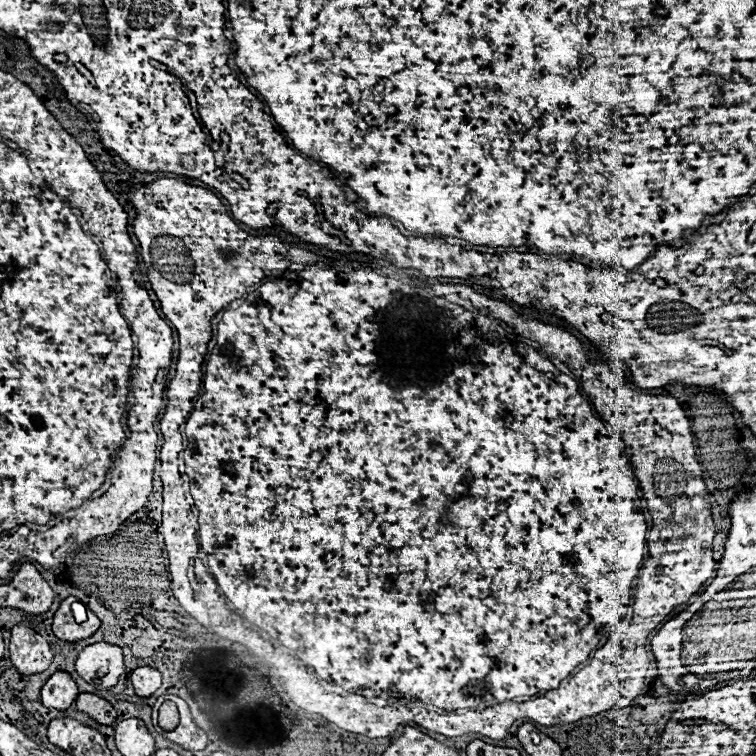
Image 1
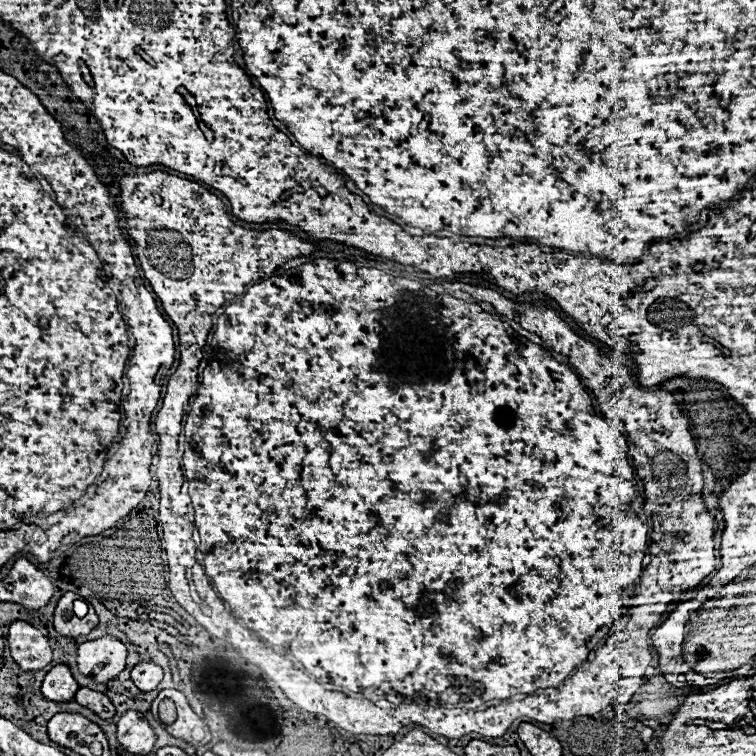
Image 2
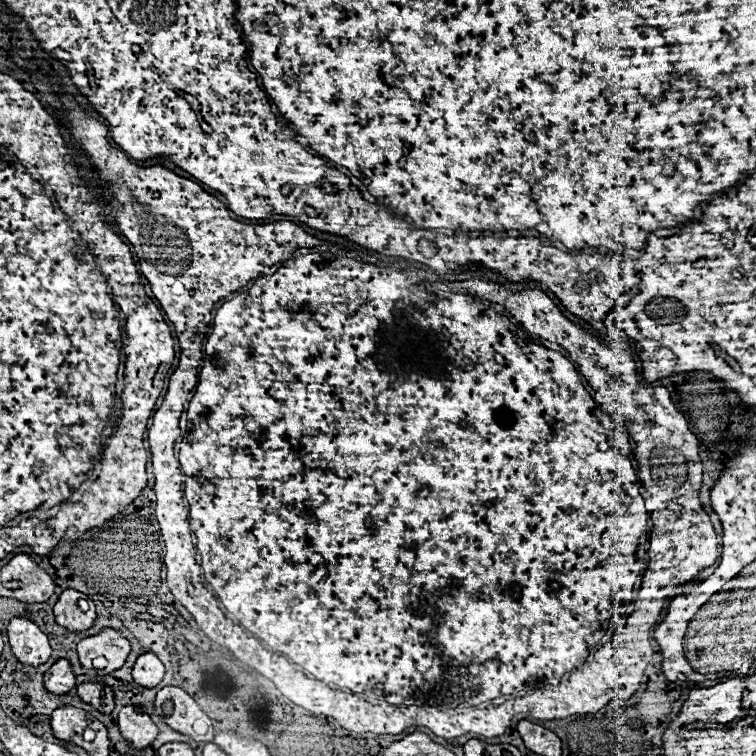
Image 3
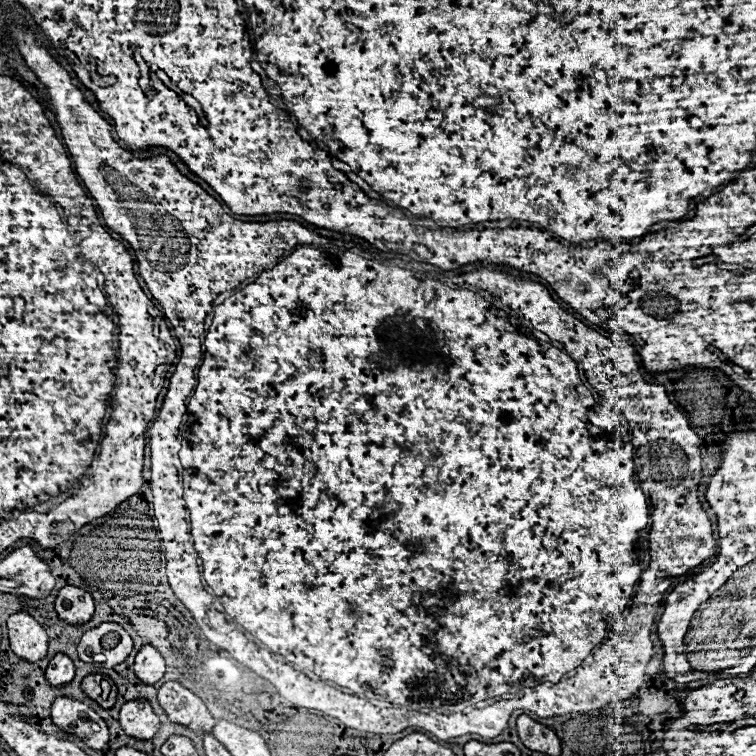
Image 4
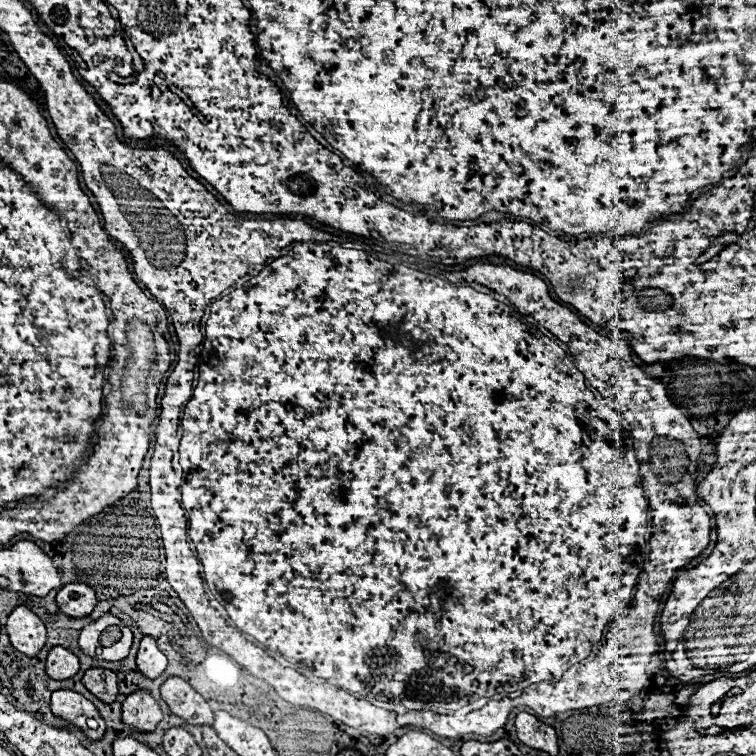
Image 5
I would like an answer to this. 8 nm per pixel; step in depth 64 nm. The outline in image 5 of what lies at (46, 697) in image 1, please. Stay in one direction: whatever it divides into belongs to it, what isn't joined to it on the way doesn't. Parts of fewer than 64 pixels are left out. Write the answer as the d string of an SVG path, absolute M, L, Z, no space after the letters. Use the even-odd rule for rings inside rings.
M56 646L50 650L48 658L46 658L46 674L52 678L52 680L68 680L72 678L76 672L78 672L78 658L62 648L62 646Z

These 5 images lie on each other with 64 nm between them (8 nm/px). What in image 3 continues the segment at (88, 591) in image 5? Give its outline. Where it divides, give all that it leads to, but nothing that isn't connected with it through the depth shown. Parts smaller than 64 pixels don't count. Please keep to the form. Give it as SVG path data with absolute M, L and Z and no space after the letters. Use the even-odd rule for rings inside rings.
M64 590L54 606L54 614L56 614L56 622L58 626L66 628L68 632L84 632L88 628L94 626L96 622L96 612L94 612L94 604L90 602L90 610L88 612L80 612L78 608L78 600L86 598L82 592L78 590Z

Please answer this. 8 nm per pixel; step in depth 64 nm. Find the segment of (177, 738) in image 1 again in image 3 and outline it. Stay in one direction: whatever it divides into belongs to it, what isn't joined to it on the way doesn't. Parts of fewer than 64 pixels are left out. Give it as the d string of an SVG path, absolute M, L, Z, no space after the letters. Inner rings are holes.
M166 686L156 694L154 700L154 708L160 710L164 700L172 700L174 702L174 714L166 720L166 724L184 734L194 738L196 742L212 742L214 738L214 730L212 730L212 720L208 718L206 712L200 710L200 706L194 702L194 698L190 694L186 694L182 688L178 686ZM206 738L206 740L200 740Z

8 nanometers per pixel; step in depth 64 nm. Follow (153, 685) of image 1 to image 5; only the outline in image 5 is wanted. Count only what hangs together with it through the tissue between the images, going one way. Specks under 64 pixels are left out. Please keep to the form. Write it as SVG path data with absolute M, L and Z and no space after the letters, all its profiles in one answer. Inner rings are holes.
M144 636L136 656L136 668L150 680L158 678L166 670L166 656L158 650L154 638Z

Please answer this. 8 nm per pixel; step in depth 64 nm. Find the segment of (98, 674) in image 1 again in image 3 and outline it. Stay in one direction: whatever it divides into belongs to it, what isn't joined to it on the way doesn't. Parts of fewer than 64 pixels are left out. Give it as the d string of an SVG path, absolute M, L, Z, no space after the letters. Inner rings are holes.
M106 628L100 634L78 642L78 656L80 656L80 664L84 668L90 670L92 660L98 656L104 656L108 660L108 666L102 670L102 676L108 676L108 674L116 672L118 668L122 668L128 654L130 654L128 640L112 628Z

